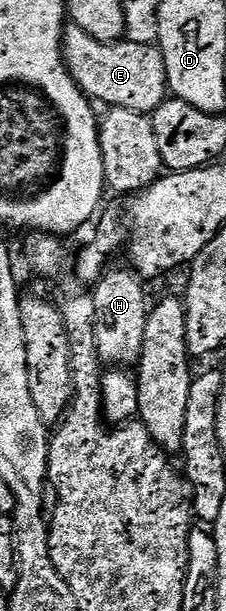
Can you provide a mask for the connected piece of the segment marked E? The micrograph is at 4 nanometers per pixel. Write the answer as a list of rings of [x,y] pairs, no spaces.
[[[69,23],[61,34],[61,55],[81,92],[94,102],[102,101],[105,107],[152,115],[167,99],[167,67],[156,44],[140,45],[128,39],[100,41],[87,35],[83,27]]]

